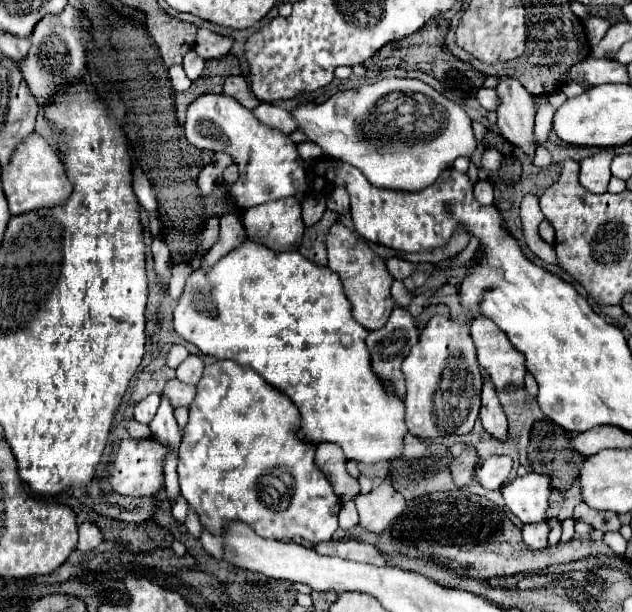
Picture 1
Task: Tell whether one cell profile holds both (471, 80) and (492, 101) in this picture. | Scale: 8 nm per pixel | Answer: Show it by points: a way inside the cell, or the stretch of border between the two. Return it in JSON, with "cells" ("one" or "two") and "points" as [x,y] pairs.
{"cells":"two","points":[[475,98],[476,94],[483,88]]}

